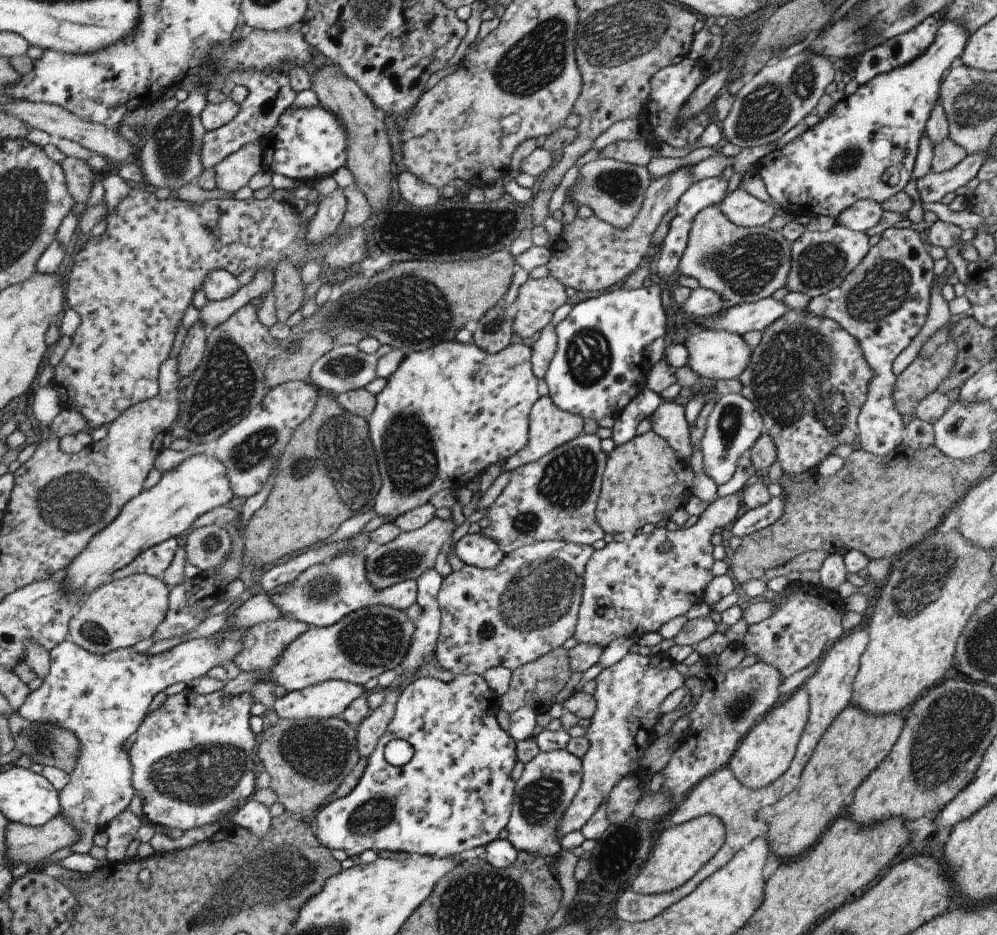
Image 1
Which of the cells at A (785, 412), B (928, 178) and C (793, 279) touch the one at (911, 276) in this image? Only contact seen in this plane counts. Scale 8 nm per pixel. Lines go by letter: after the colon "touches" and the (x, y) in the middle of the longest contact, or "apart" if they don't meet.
A: touches (858, 349)
B: touches (916, 191)
C: touches (844, 277)

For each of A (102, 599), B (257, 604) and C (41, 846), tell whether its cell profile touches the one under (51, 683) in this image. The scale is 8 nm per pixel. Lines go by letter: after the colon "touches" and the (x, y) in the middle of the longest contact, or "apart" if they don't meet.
A: touches (95, 653)
B: touches (236, 626)
C: touches (72, 825)

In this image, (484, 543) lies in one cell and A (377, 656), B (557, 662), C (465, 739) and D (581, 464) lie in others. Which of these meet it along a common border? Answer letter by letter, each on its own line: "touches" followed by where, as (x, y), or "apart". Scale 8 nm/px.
A: apart
B: apart
C: apart
D: touches (495, 541)

